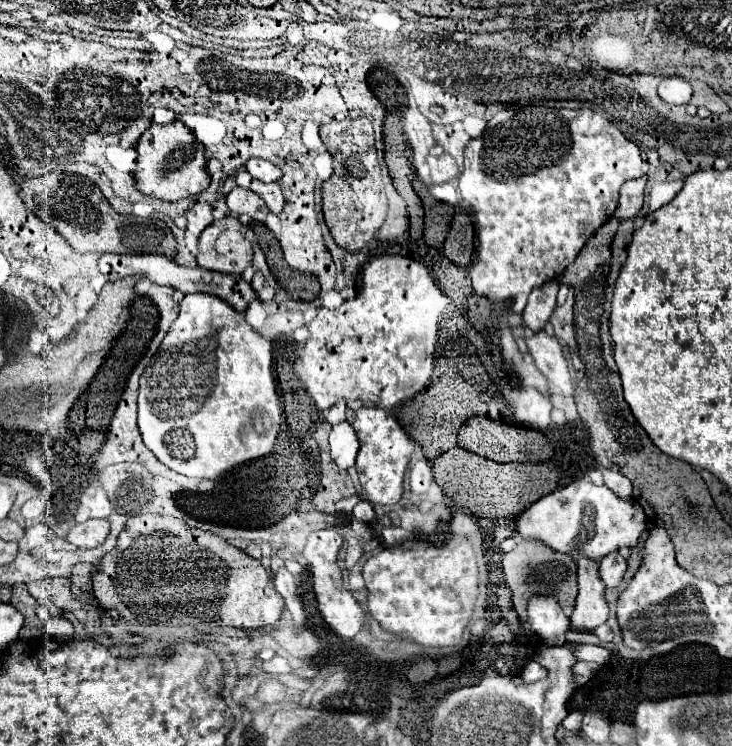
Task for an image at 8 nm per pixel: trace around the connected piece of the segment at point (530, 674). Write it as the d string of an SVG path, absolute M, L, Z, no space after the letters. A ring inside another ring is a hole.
M531 660L523 668L522 679L524 683L534 683L547 677L547 670L537 662Z

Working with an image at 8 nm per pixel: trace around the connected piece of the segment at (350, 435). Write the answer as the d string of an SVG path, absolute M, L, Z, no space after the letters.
M340 421L340 423L332 425L330 451L332 451L332 459L338 467L350 469L356 463L358 447L360 447L358 437L348 421Z

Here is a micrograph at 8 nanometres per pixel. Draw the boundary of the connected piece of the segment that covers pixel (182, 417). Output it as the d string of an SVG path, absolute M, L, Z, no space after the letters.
M196 293L196 295L186 295L180 303L180 313L178 319L170 325L160 349L156 351L156 355L150 359L148 367L144 369L142 377L140 377L140 395L138 395L138 427L140 427L140 435L144 439L144 445L172 471L188 475L188 477L200 477L200 479L218 479L222 473L230 471L232 467L258 459L262 455L256 453L264 453L268 455L274 449L274 441L278 435L278 427L280 427L280 397L276 393L276 381L272 375L272 341L264 339L260 333L256 333L248 321L244 319L242 311L236 311L234 307L230 307L226 301L222 301L220 297L214 295L204 295L204 293Z

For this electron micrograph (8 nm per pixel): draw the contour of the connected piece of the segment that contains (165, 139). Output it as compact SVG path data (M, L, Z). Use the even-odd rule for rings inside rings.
M174 119L168 125L152 123L140 137L136 149L138 149L138 159L136 159L138 173L134 173L134 177L138 177L136 187L144 195L152 195L162 201L180 201L184 197L204 191L210 183L206 173L204 145L180 119Z

